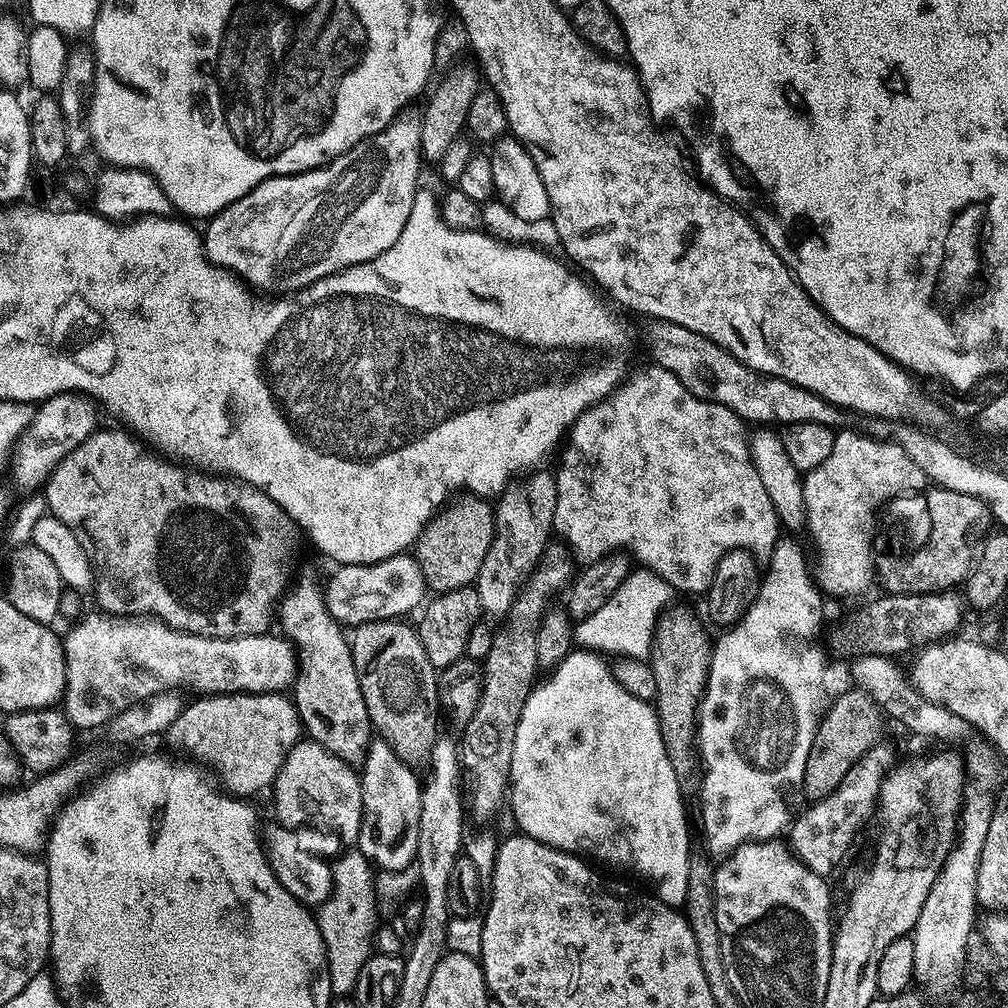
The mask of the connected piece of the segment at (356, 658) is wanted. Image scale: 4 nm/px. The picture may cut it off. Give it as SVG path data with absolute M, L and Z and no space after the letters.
M403 619L375 620L369 624L361 624L351 633L352 661L354 670L362 686L362 698L366 702L366 710L370 714L370 722L375 735L388 743L402 758L402 762L413 766L427 765L432 759L432 747L436 745L436 712L440 708L440 685L438 669L426 658L426 650L420 641L419 631L412 628Z

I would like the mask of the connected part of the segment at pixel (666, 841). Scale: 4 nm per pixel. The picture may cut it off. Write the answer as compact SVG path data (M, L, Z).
M572 650L559 665L553 668L549 680L537 683L526 698L526 706L518 718L518 730L514 734L514 758L510 762L510 815L515 820L515 827L521 833L560 852L579 854L597 865L609 864L620 872L629 872L632 876L641 876L647 887L666 906L677 910L683 909L686 902L686 874L688 873L688 816L684 813L685 793L674 774L674 766L670 766L670 758L666 754L666 746L662 742L660 720L656 716L655 707L649 701L636 698L628 693L613 676L613 669L604 665L605 657L591 650Z

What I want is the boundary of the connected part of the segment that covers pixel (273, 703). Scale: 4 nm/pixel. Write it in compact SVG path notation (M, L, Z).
M227 692L221 696L200 696L199 698L193 699L196 700L193 704L190 702L185 703L181 710L181 713L178 714L178 718L174 719L172 725L166 731L166 738L168 738L168 744L172 748L177 748L180 752L185 752L189 756L189 761L195 762L197 765L209 768L214 775L220 779L219 787L223 789L225 793L231 794L236 798L252 798L255 792L260 792L263 790L271 789L272 785L276 782L276 775L278 770L282 766L282 762L286 758L286 754L290 751L291 748L296 744L297 740L301 739L302 736L302 725L300 723L300 715L296 713L295 703L291 699L287 700L287 695L281 694L279 692Z

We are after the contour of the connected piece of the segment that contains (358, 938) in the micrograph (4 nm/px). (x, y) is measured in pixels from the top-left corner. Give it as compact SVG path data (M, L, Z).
M348 850L331 865L332 892L319 905L318 919L320 933L328 955L328 973L332 991L336 994L348 994L358 982L359 971L374 952L374 937L378 929L376 910L378 903L373 884L374 868L360 850Z

